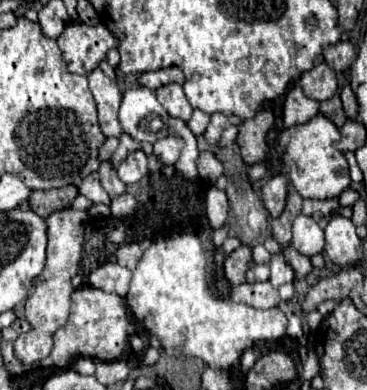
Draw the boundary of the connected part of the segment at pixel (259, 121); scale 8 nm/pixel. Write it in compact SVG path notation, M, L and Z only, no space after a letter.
M260 110L254 118L244 120L238 126L236 144L240 148L240 156L246 164L258 164L266 158L266 132L274 124L274 114L268 110Z

